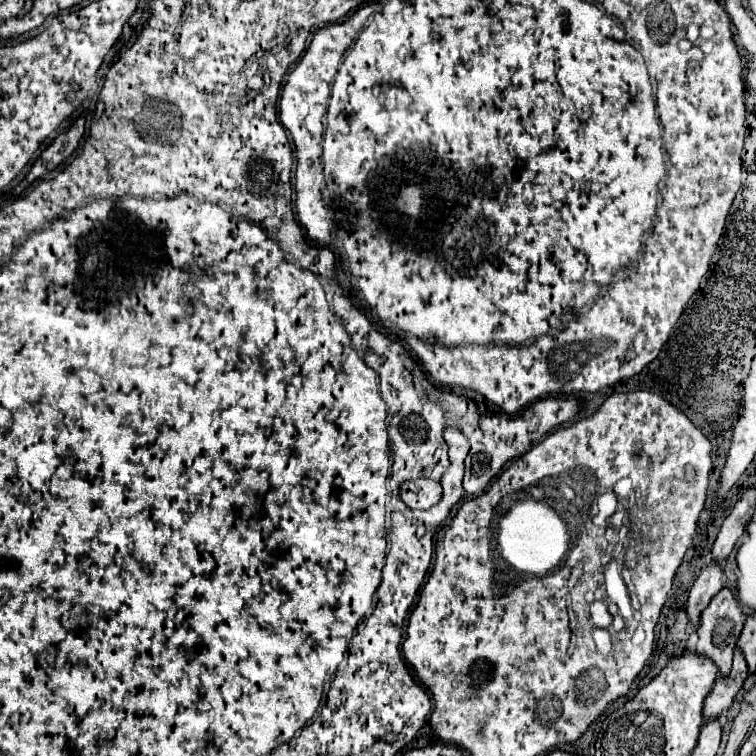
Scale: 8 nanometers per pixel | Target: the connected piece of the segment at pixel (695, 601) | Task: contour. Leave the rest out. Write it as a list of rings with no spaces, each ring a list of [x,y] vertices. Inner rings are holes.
[[[714,564],[704,566],[700,576],[696,578],[696,582],[694,582],[692,590],[690,590],[688,602],[686,602],[686,616],[688,616],[690,624],[700,622],[702,610],[710,604],[712,596],[722,590],[722,586],[724,586],[722,584],[722,568],[714,566]]]

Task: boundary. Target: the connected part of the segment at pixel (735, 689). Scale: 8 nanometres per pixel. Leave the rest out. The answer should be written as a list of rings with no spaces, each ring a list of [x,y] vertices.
[[[734,650],[734,664],[732,664],[730,676],[728,678],[720,676],[716,680],[710,696],[704,702],[704,718],[706,720],[716,720],[722,712],[726,712],[732,706],[734,698],[742,690],[746,676],[748,676],[748,668],[746,668],[744,656]]]

